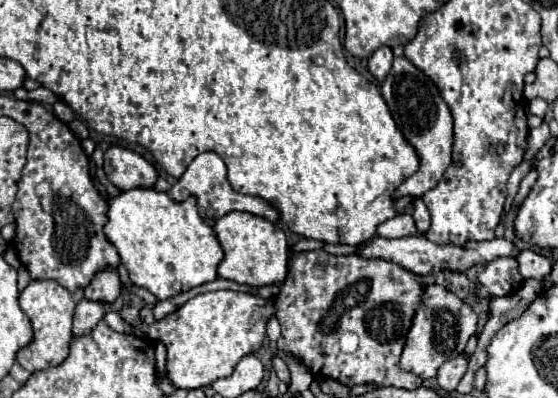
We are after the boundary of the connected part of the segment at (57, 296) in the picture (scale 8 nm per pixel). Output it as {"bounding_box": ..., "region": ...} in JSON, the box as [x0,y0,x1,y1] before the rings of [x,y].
{"bounding_box":[16,280,74,372],"region":[[[32,280],[22,292],[20,292],[20,308],[30,318],[34,328],[34,338],[28,346],[20,348],[16,354],[16,362],[26,368],[28,372],[46,370],[52,366],[58,366],[62,360],[66,360],[70,342],[72,342],[72,318],[74,318],[74,300],[68,290],[58,286],[54,280]]]}

